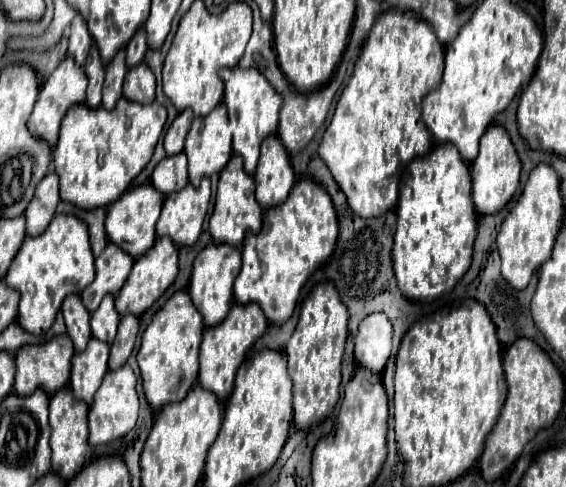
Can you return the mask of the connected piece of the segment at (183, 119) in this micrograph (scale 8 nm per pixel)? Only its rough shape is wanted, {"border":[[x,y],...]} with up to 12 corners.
{"border":[[192,109],[176,115],[164,135],[166,155],[184,149],[184,137],[192,123]]}

